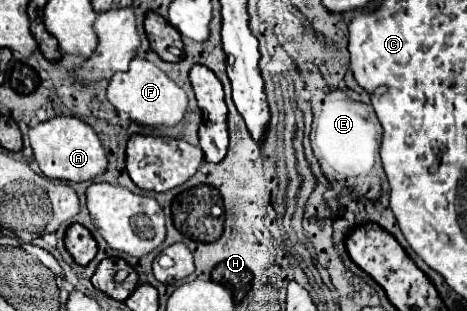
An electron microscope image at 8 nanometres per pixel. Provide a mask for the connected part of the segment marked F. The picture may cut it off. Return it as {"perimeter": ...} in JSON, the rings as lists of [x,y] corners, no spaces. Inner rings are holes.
{"perimeter":[[[135,57],[131,61],[129,71],[115,73],[111,77],[107,87],[107,99],[119,113],[127,113],[131,121],[139,125],[153,125],[153,127],[177,125],[183,119],[189,101],[187,93],[175,81],[171,81],[159,67],[155,67],[153,63],[141,57]]]}

